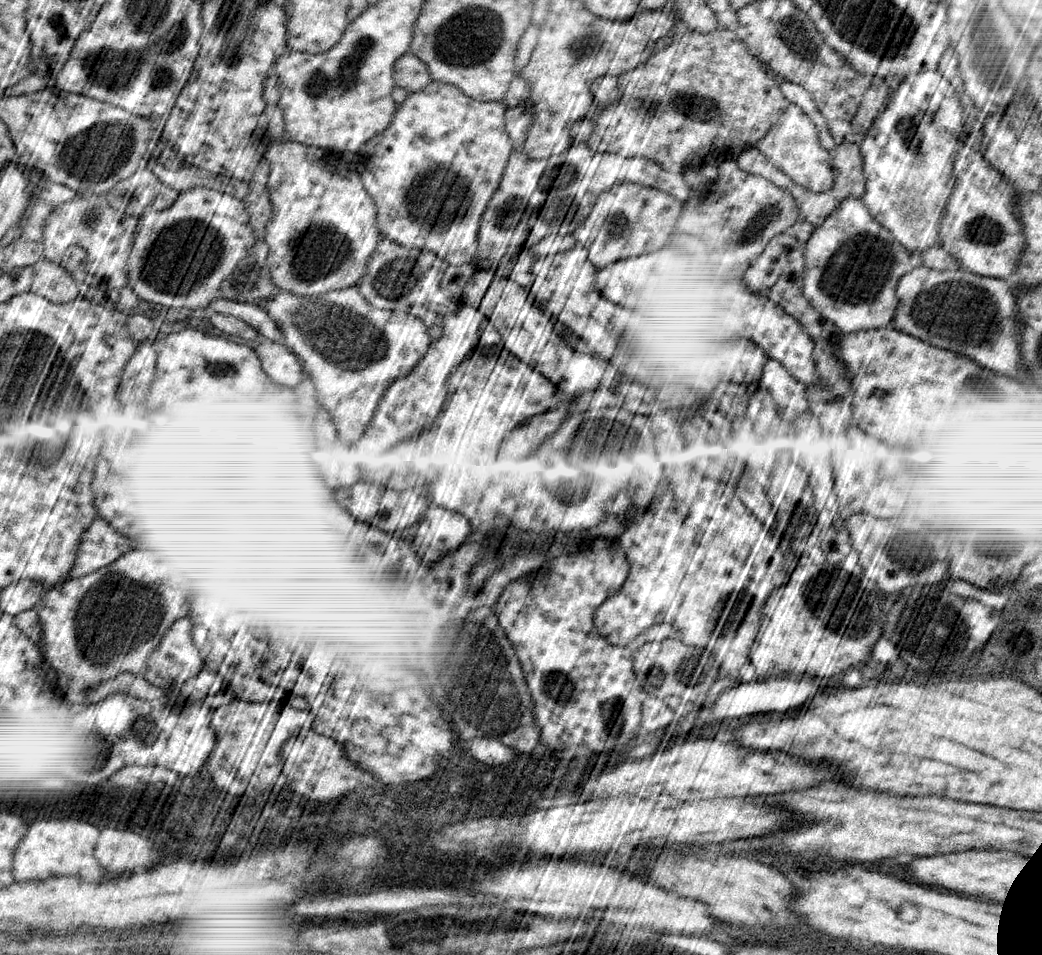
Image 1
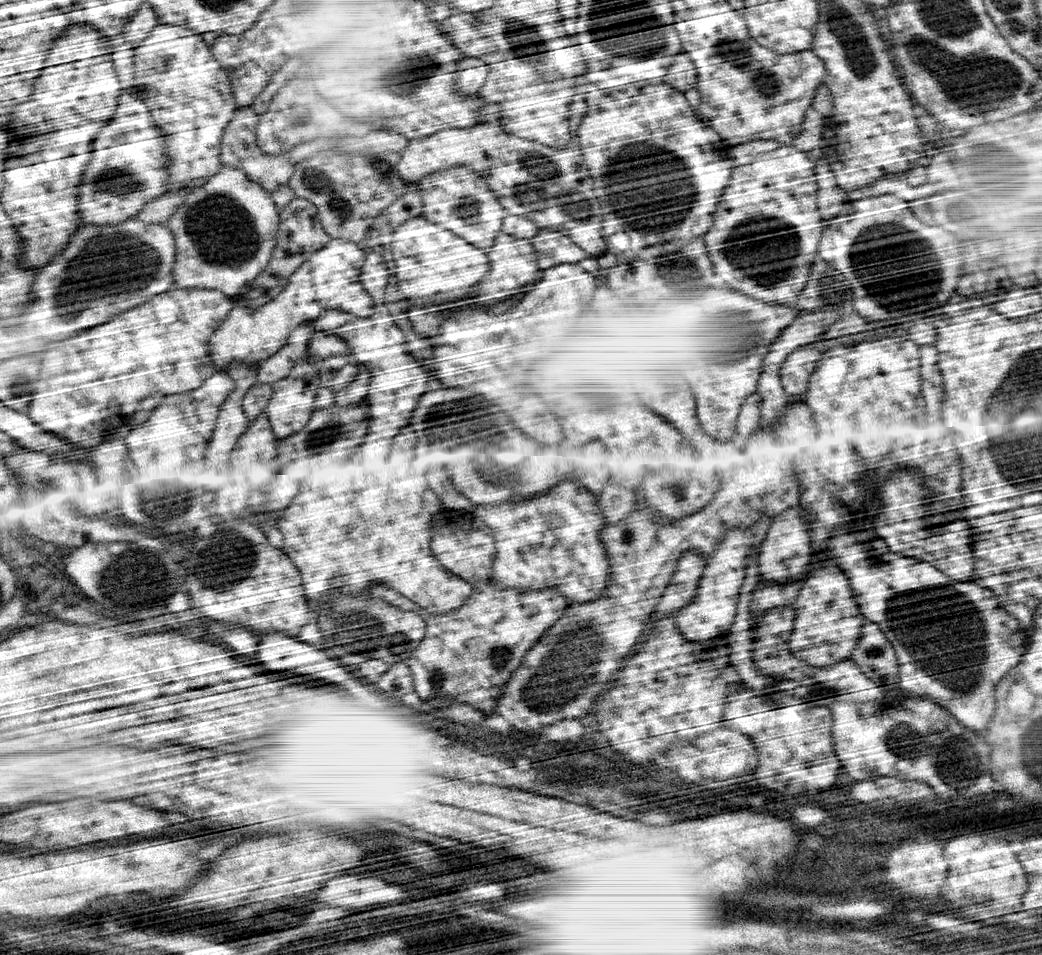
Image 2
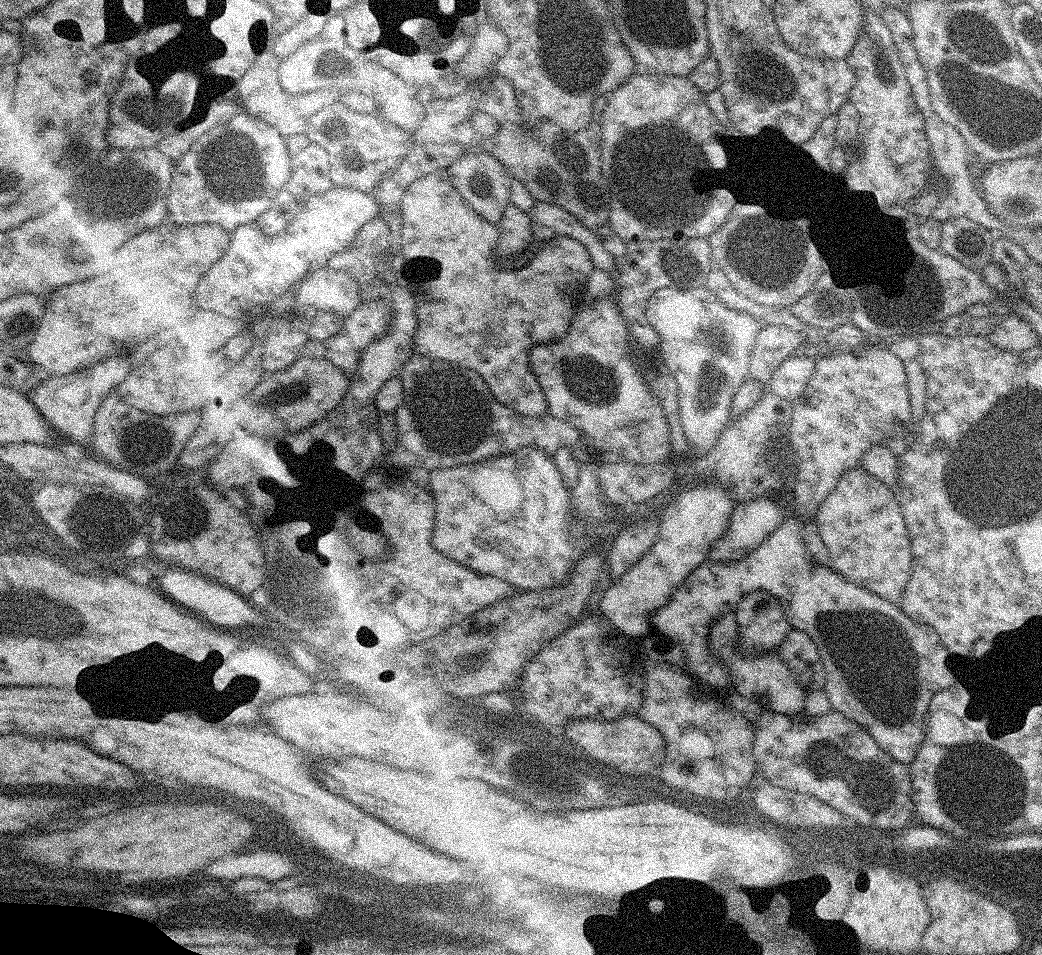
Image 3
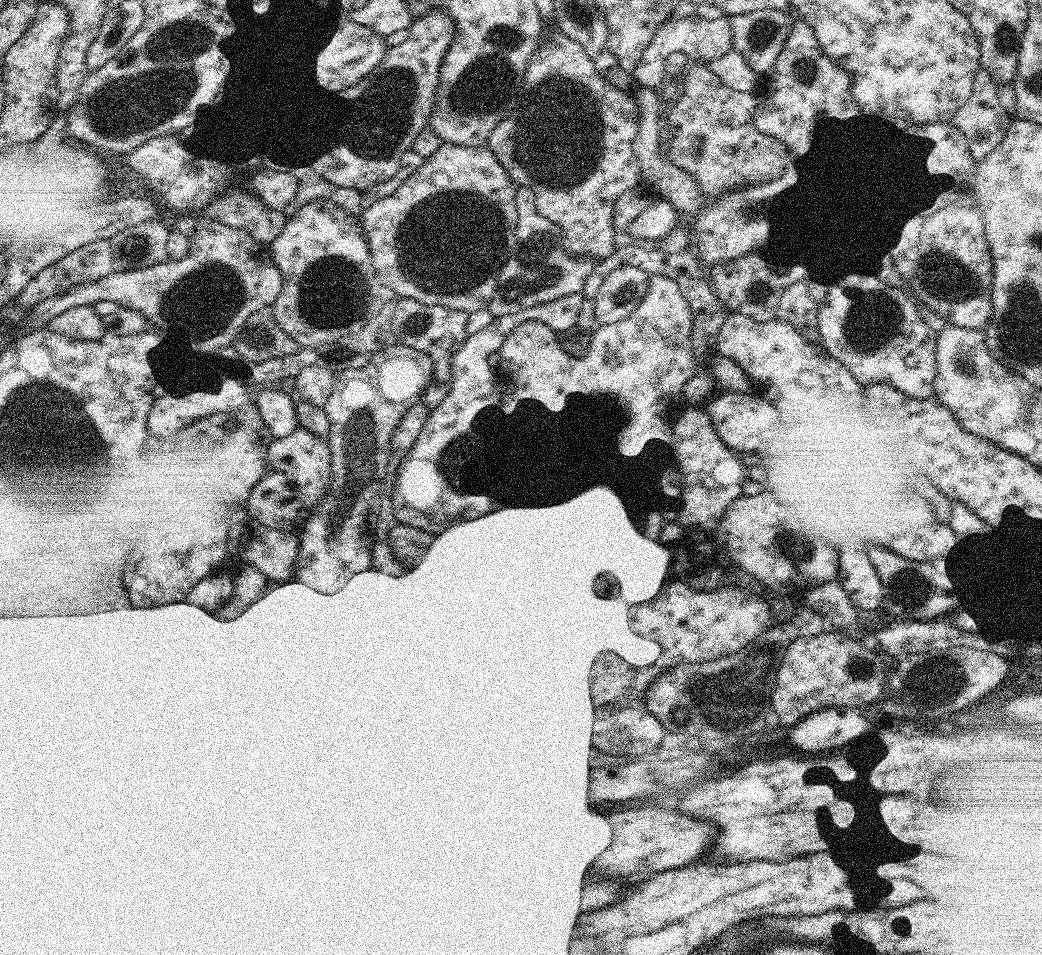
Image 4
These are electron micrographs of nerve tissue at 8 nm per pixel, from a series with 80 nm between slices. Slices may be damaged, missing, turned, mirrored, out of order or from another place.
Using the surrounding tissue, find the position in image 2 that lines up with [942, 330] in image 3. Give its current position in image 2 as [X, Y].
[946, 306]

